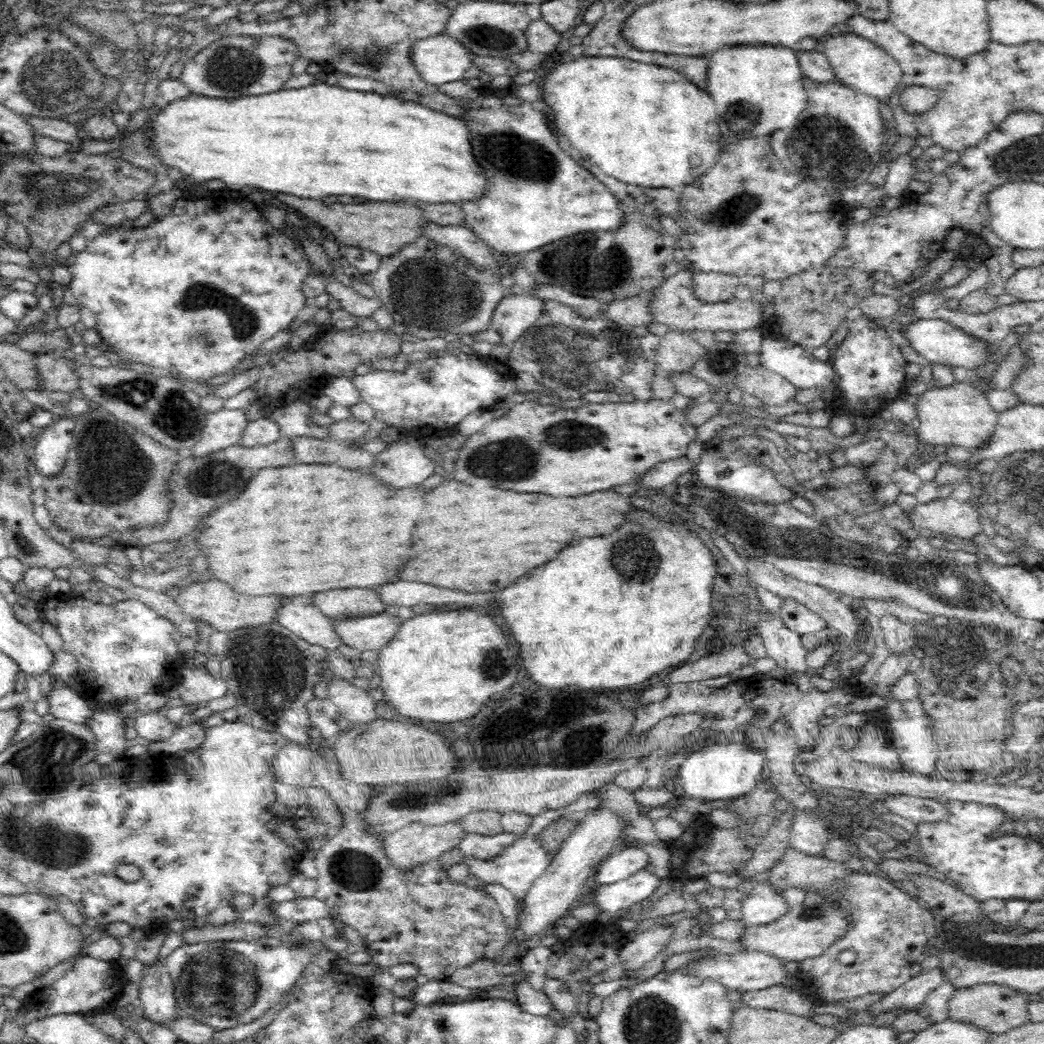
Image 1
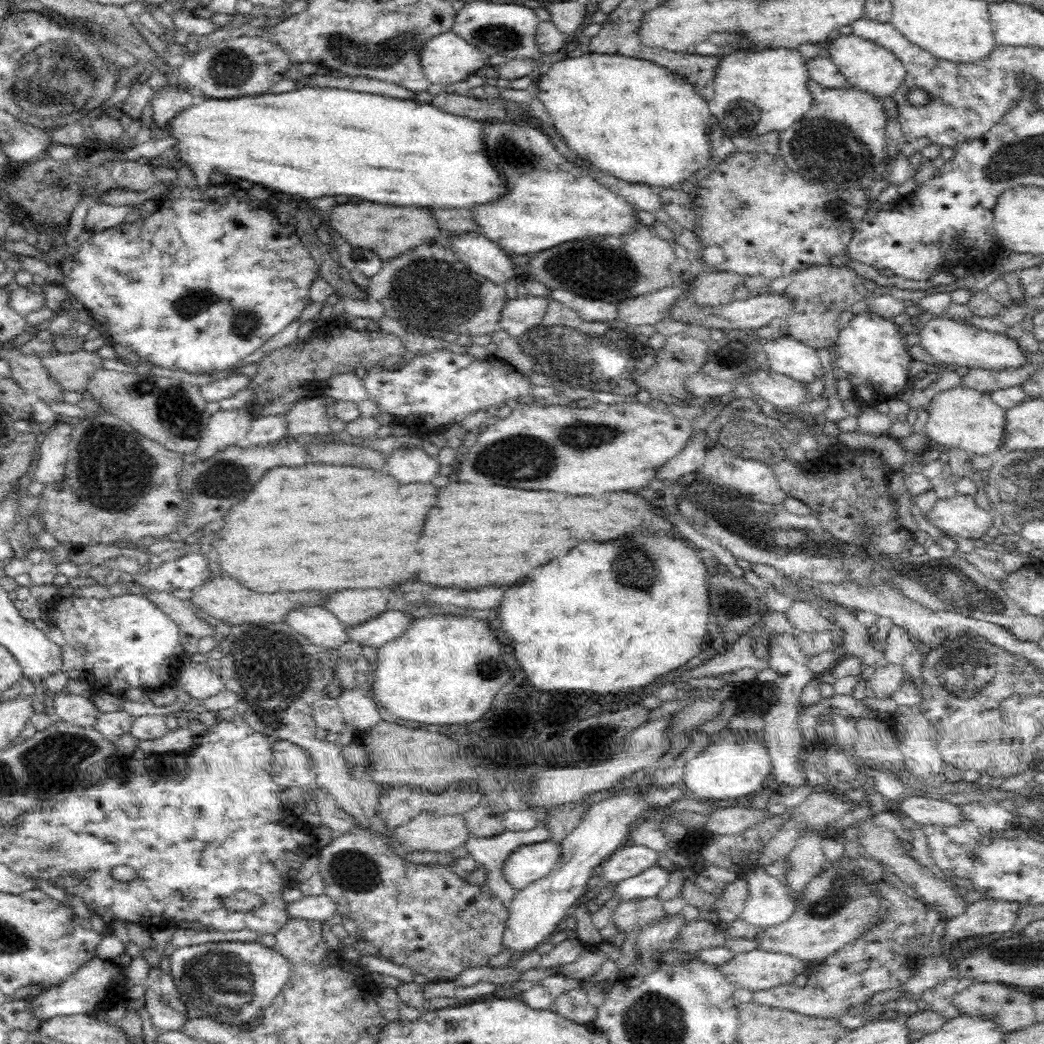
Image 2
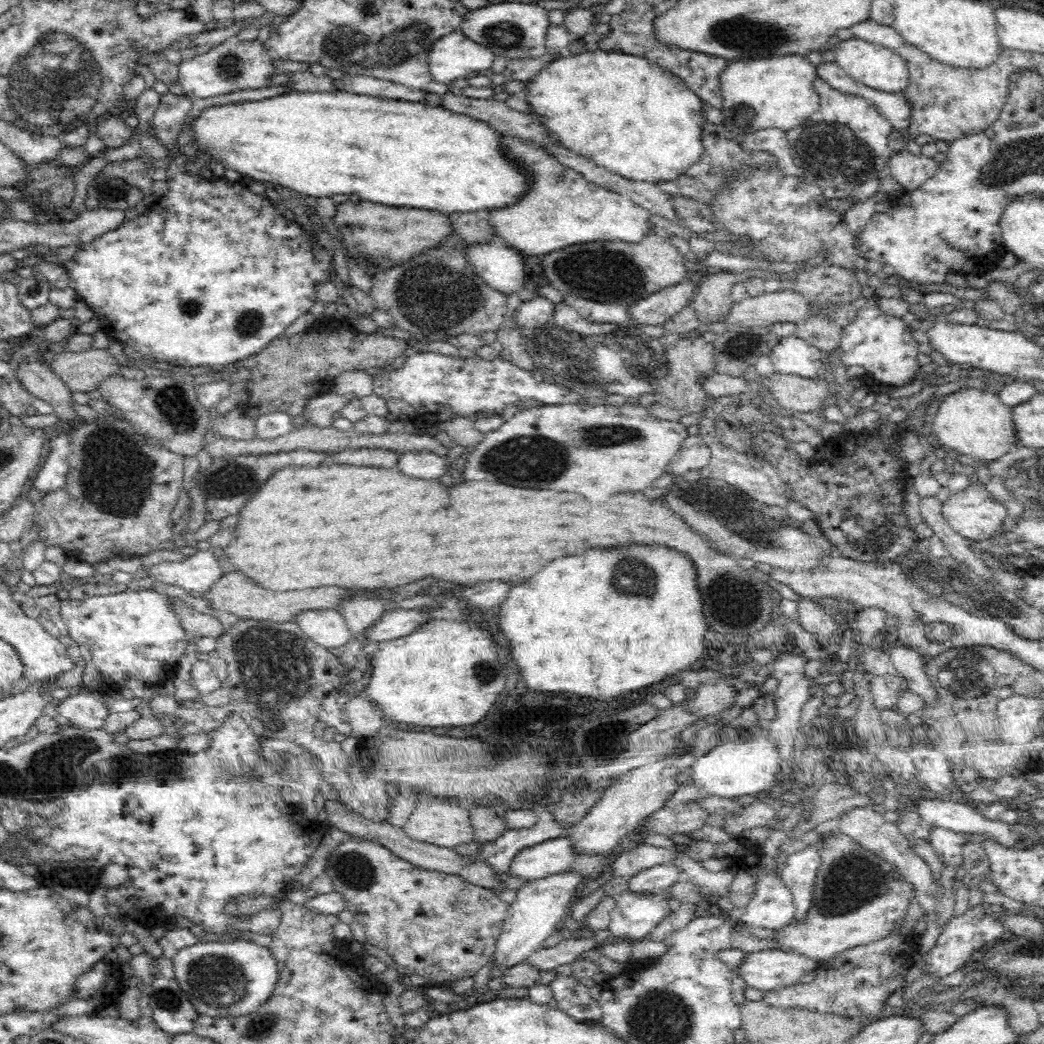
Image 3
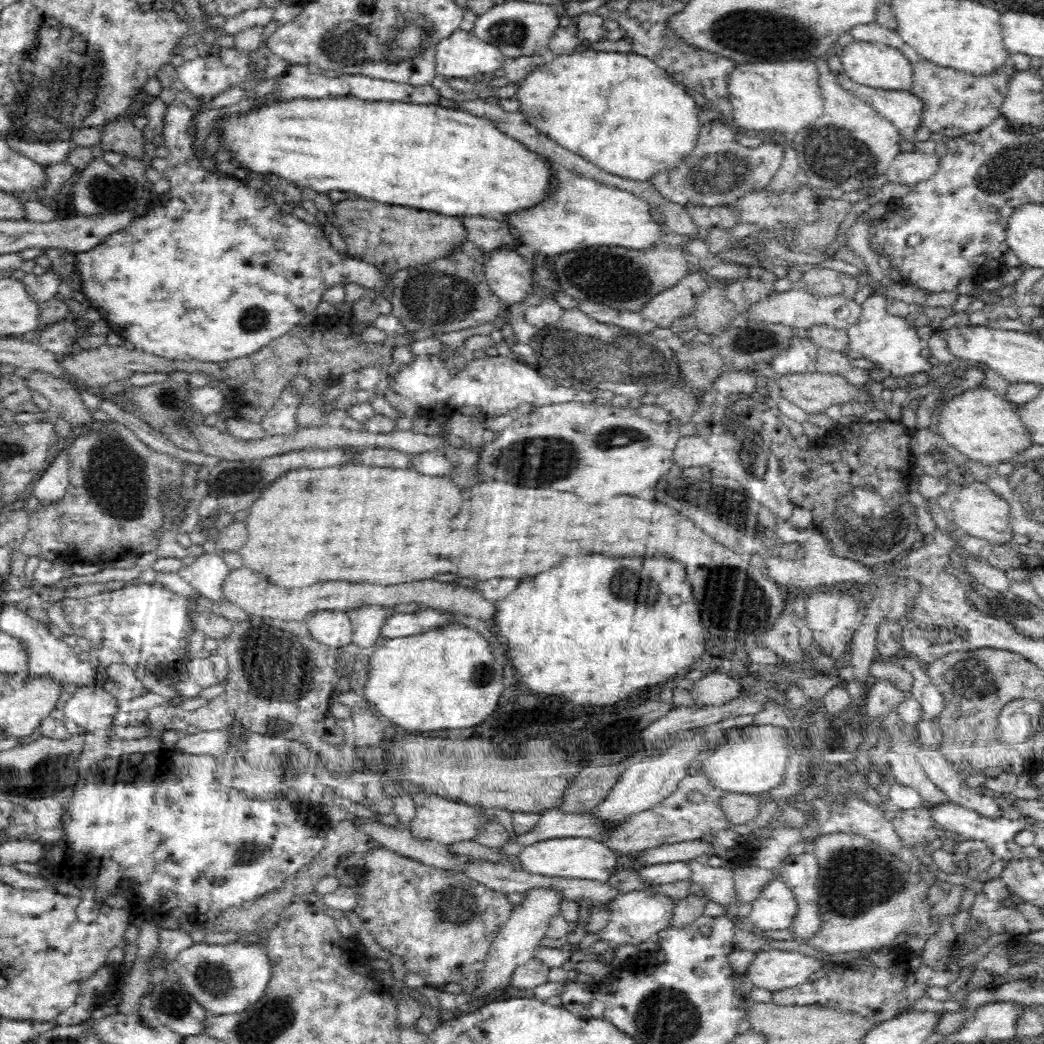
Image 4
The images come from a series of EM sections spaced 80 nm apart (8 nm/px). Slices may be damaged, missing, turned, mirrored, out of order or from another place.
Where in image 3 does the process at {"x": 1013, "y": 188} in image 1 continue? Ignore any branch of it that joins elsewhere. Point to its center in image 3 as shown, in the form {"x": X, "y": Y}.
{"x": 1043, "y": 232}

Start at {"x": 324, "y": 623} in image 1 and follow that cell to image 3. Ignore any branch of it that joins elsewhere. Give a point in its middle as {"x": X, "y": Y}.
{"x": 327, "y": 627}

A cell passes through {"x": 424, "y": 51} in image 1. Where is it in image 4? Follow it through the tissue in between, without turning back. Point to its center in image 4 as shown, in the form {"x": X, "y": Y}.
{"x": 461, "y": 54}

